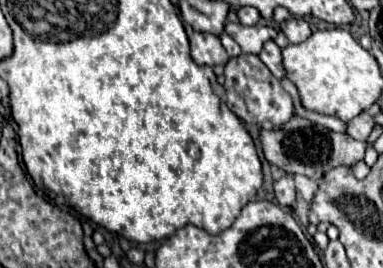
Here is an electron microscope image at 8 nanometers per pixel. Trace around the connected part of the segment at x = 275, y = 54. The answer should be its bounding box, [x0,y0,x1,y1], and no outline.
[259,40,285,78]

